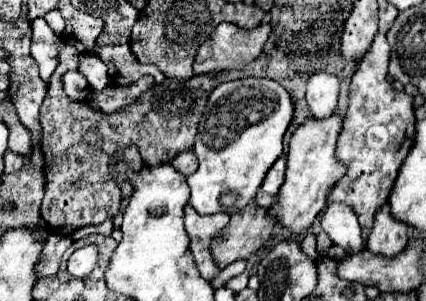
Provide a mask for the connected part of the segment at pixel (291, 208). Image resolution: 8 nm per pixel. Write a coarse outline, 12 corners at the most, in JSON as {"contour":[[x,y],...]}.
{"contour":[[341,118],[291,136],[285,182],[269,212],[293,236],[327,206],[343,176]]}

